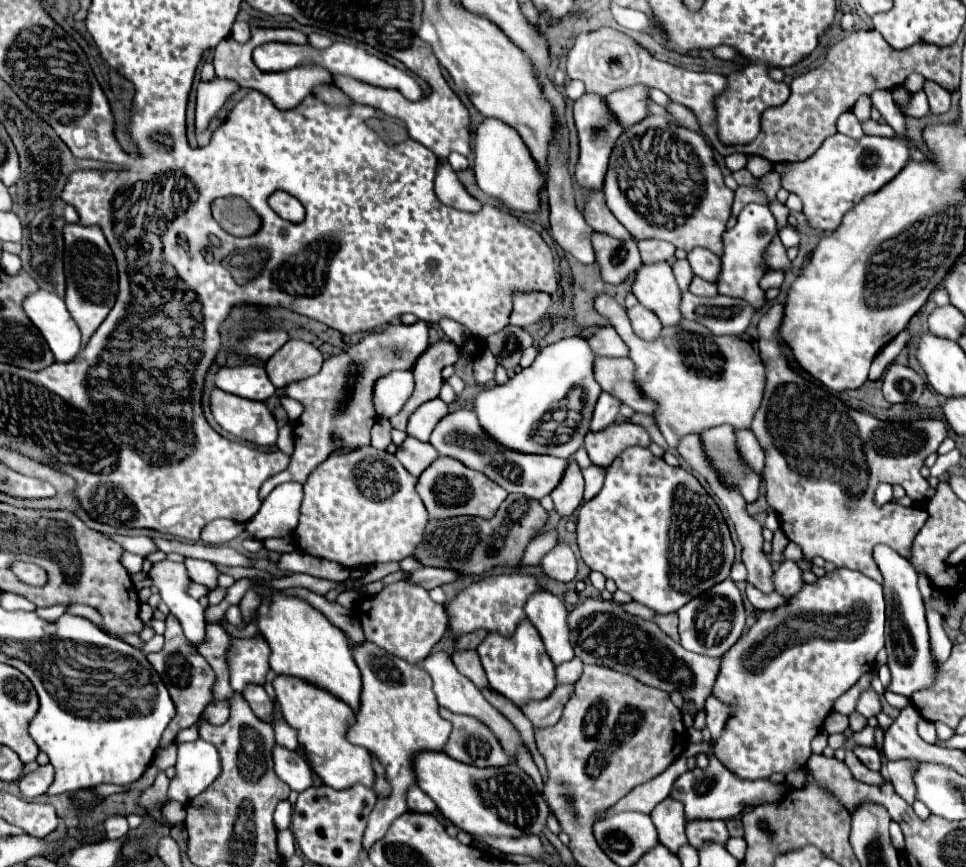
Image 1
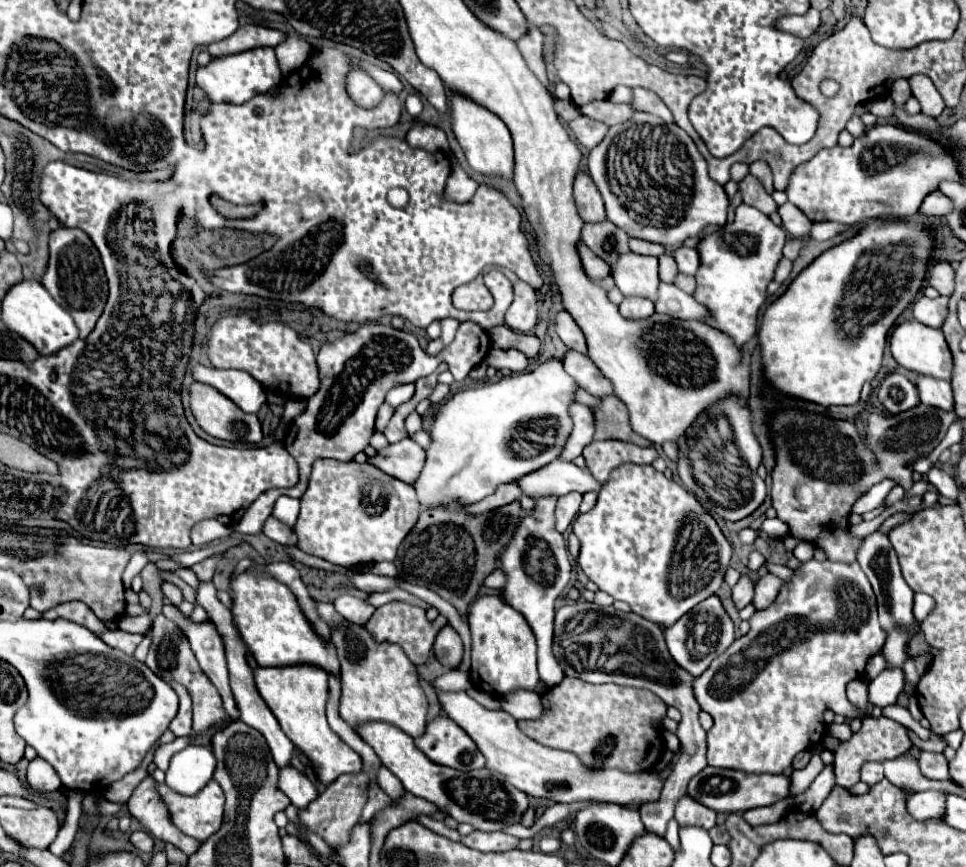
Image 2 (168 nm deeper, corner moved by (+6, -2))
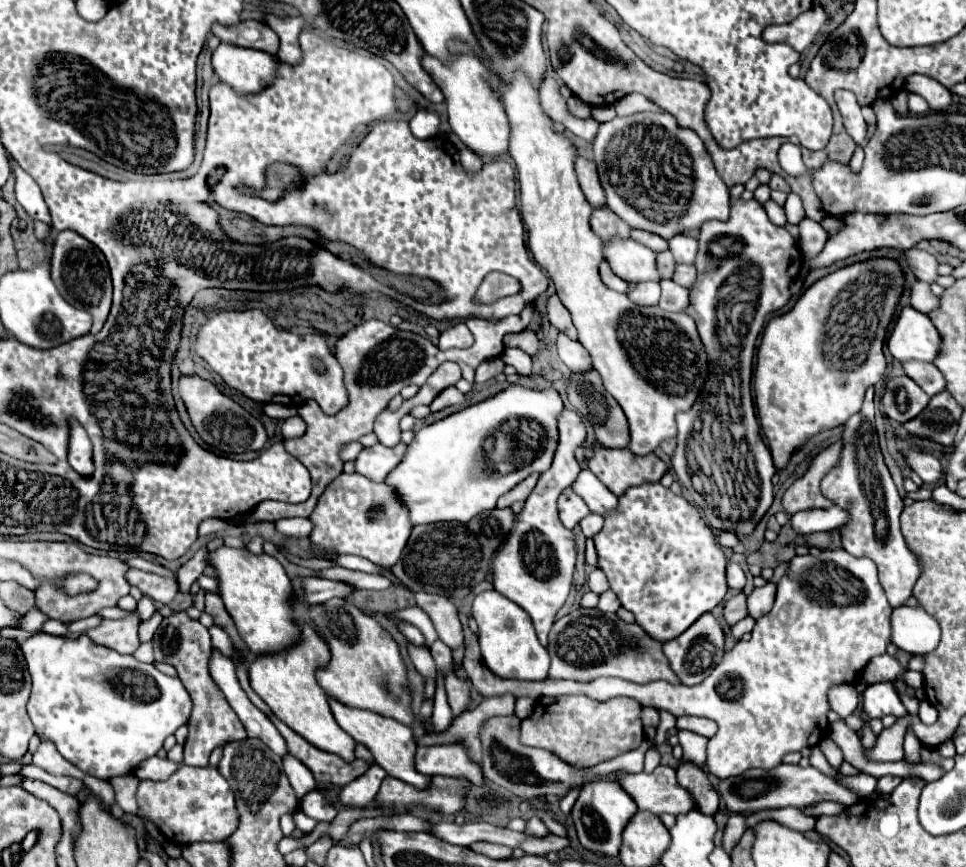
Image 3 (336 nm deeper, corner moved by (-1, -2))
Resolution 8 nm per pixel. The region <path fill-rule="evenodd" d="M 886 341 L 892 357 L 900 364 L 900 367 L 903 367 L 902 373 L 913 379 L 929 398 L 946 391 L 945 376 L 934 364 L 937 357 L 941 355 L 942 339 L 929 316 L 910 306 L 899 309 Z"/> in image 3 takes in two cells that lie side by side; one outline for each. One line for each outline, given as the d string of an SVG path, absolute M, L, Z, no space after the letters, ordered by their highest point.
M913 307L899 309L886 338L887 348L897 363L936 362L941 355L942 339L935 324Z
M922 361L902 362L902 373L907 374L927 393L929 398L946 391L945 376L934 363Z

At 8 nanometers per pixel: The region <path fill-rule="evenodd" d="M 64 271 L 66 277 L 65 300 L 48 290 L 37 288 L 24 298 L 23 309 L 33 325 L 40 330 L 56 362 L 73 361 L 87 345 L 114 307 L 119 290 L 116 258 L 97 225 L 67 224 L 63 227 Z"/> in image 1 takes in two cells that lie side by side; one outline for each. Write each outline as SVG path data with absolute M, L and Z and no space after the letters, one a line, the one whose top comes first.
M67 224L63 227L64 271L66 277L65 305L81 332L81 348L87 345L114 307L119 290L116 258L102 231L97 225Z
M37 288L24 298L23 309L40 330L56 362L73 361L81 352L81 332L66 308L65 300L48 290Z

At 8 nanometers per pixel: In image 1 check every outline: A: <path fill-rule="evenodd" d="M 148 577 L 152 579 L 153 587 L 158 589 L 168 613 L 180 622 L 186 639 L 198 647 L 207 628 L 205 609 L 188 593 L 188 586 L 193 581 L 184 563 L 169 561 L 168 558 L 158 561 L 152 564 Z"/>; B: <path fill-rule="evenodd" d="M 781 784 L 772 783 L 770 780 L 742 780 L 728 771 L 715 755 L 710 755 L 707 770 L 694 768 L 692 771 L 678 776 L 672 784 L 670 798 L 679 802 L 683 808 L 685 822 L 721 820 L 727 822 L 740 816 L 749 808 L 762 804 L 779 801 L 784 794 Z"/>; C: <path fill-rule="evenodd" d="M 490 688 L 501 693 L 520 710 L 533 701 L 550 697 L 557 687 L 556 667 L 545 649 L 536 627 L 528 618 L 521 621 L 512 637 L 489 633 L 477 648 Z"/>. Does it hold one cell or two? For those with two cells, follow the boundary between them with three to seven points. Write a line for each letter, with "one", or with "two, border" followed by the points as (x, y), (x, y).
A: one
B: one
C: one

